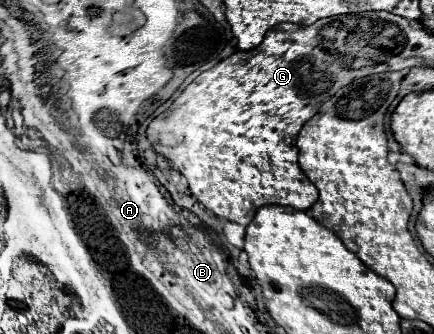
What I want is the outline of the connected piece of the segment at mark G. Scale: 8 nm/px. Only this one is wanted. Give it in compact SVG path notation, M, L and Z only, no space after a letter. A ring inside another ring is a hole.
M283 24L269 30L253 50L239 50L213 68L201 72L181 96L159 114L147 128L153 150L167 158L171 166L187 178L191 194L219 218L247 226L257 210L267 204L309 210L317 202L317 188L307 180L297 164L295 136L301 126L317 114L319 106L351 80L369 76L371 68L349 68L335 54L319 48L319 26Z

